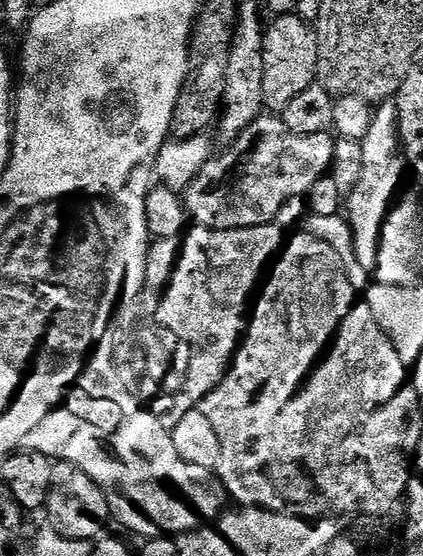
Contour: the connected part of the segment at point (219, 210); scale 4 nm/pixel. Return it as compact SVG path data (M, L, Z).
M280 116L256 118L217 158L209 157L202 172L182 191L187 217L211 230L272 224L286 200L311 195L318 179L331 171L336 143L331 133L302 136L290 132Z

